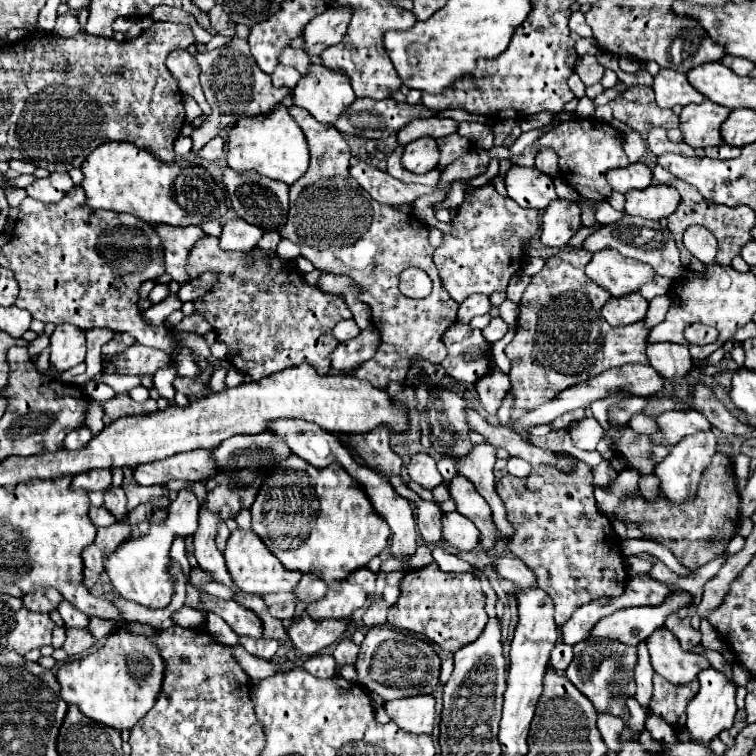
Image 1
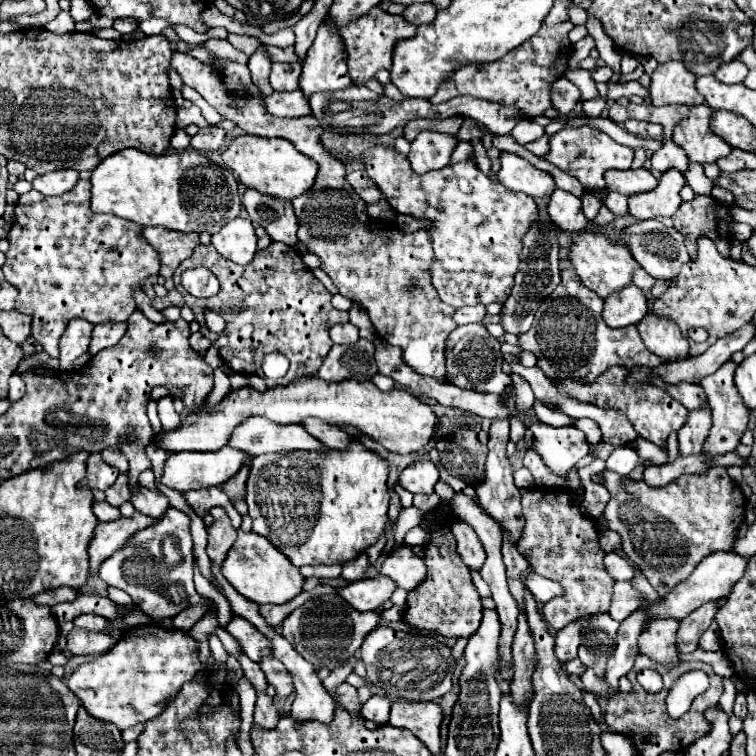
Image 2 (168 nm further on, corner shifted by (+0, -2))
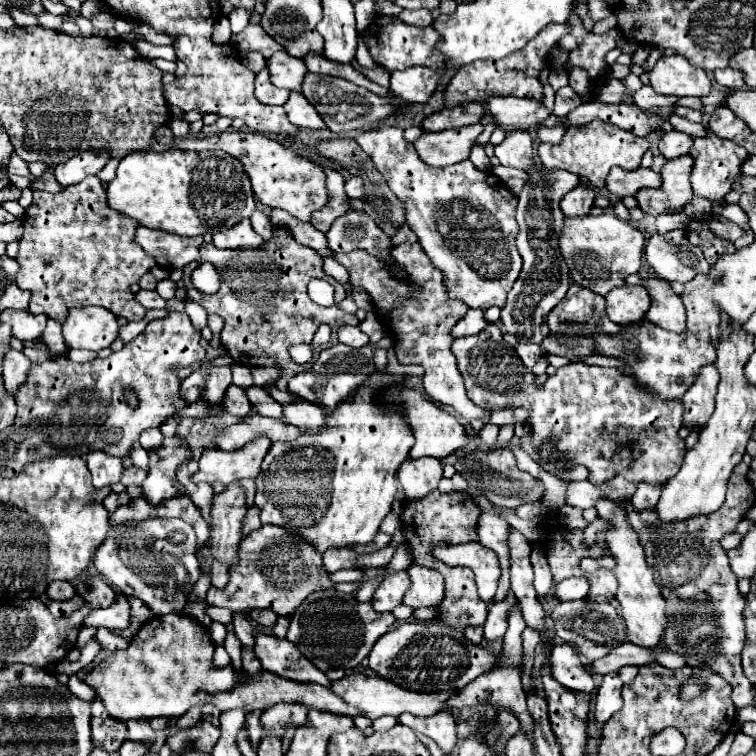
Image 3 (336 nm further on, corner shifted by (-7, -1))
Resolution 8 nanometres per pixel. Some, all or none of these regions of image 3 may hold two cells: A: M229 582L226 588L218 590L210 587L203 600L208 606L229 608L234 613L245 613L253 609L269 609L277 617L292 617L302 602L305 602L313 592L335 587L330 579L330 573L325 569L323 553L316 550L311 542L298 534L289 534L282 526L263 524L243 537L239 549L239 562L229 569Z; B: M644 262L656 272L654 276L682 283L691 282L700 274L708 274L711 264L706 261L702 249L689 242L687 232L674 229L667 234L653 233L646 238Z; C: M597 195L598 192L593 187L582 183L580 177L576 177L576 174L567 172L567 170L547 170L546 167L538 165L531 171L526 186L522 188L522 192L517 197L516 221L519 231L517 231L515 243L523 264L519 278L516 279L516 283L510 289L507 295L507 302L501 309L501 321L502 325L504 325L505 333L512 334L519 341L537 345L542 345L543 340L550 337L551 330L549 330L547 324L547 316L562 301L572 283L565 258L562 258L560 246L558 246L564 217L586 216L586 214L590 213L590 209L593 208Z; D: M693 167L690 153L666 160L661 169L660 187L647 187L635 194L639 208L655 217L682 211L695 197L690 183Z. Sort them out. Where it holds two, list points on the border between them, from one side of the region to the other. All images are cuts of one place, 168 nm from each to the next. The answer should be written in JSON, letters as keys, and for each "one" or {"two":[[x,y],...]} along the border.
{"A":"one","B":"one","C":{"two":[[582,183],[572,189],[559,202],[564,216]]},"D":"one"}

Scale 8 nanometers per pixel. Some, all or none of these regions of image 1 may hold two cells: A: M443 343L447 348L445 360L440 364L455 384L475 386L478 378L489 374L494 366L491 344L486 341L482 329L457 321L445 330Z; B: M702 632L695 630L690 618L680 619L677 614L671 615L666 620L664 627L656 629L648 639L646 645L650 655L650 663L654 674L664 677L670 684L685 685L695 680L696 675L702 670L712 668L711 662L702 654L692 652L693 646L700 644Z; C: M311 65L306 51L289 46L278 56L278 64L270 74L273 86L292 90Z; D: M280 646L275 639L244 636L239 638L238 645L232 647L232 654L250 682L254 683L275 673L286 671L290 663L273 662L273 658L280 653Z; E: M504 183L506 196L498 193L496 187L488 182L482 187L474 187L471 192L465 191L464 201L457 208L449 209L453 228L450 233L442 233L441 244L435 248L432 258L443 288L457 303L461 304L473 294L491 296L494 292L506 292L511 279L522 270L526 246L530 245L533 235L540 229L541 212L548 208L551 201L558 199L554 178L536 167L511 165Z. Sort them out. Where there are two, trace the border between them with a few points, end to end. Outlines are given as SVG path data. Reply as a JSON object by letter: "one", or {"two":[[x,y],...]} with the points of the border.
{"A":"one","B":{"two":[[664,625],[675,635],[679,645],[686,651],[691,652]]},"C":{"two":[[278,62],[291,65],[302,75]]},"D":{"two":[[239,644],[254,656],[272,662]]},"E":{"two":[[506,196],[522,206],[536,208],[540,212]]}}

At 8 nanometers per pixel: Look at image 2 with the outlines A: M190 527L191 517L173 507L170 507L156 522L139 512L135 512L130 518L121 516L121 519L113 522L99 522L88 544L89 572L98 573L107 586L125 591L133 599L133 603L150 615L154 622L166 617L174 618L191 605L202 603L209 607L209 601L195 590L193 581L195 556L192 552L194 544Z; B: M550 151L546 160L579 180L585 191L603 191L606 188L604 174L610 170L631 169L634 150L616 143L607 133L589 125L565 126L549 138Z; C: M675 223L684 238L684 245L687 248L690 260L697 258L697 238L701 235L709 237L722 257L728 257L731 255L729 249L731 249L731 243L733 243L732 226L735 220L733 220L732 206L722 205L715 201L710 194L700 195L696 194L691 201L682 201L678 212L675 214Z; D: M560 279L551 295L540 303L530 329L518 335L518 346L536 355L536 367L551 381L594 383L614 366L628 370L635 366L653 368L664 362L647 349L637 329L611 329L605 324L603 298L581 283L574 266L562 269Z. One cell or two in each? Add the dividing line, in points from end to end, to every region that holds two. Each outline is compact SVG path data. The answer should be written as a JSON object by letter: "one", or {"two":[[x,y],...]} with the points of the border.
{"A":{"two":[[153,521],[150,525],[138,530],[123,546],[115,550],[98,567],[98,572]]},"B":"one","C":"one","D":"one"}

